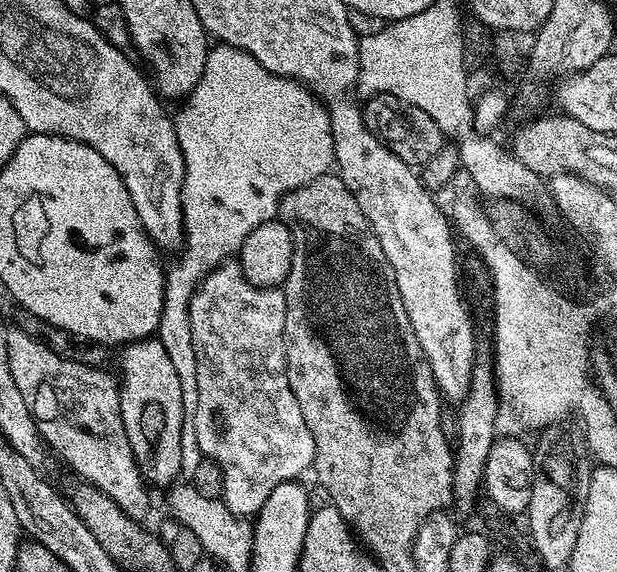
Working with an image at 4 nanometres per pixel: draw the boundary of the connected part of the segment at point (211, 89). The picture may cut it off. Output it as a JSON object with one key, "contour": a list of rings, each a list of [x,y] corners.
{"contour":[[[214,43],[207,54],[203,74],[187,99],[175,112],[173,125],[183,150],[185,177],[181,191],[185,234],[183,247],[176,253],[177,261],[168,265],[165,274],[163,314],[155,336],[161,340],[175,371],[179,374],[183,392],[182,464],[180,475],[191,478],[203,459],[195,434],[195,410],[199,410],[199,382],[195,363],[195,342],[191,342],[191,298],[208,272],[226,263],[232,254],[240,253],[243,242],[255,226],[278,215],[281,199],[291,190],[326,175],[334,167],[333,135],[329,112],[325,105],[297,80],[273,74],[238,48]]]}

